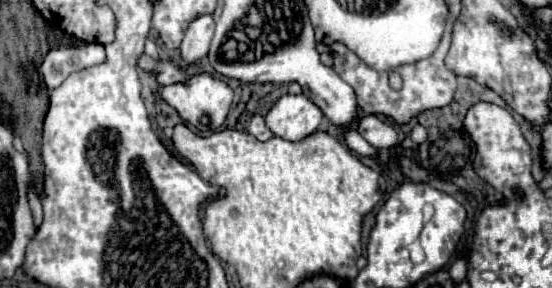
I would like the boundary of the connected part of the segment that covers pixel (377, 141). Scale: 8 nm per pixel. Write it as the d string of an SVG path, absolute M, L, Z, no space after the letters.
M364 116L358 124L358 134L362 134L362 138L376 148L392 148L398 142L396 128L378 116Z

